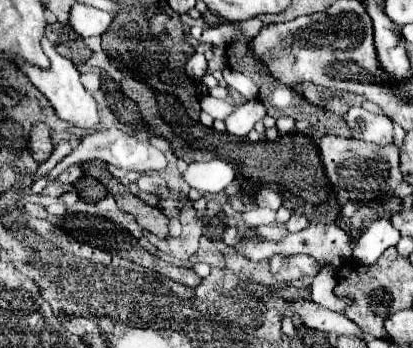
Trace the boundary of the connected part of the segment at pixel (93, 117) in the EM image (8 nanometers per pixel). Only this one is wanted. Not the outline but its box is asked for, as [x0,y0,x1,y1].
[17,38,99,130]

